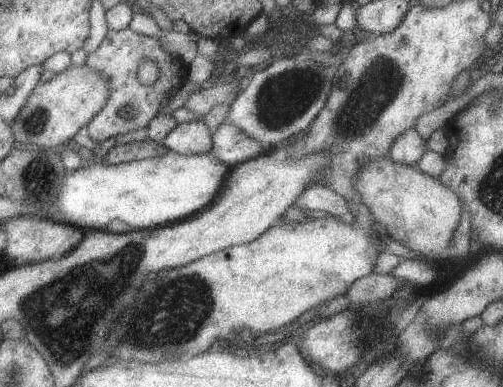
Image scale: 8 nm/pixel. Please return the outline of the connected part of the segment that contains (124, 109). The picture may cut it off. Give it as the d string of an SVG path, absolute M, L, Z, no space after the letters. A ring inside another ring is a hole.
M132 28L110 30L98 50L88 55L88 65L105 73L105 77L111 79L113 87L109 104L88 126L92 140L103 142L117 135L149 128L161 114L160 110L167 95L181 84L181 61L179 57L173 57L165 50L162 39L143 35ZM145 59L159 61L161 65L161 79L153 86L144 85L139 79L141 63Z

